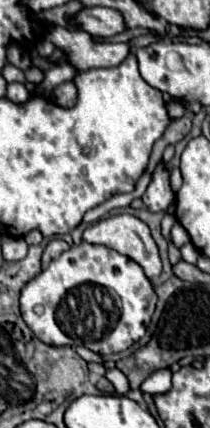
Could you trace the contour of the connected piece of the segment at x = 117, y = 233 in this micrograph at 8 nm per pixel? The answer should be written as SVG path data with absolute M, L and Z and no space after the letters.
M117 214L117 216L109 216L109 218L103 218L95 224L91 224L83 232L83 240L91 242L91 244L103 244L107 248L113 248L113 250L129 256L131 260L141 264L141 268L149 280L155 280L161 274L159 250L157 250L157 244L153 242L153 236L149 234L149 226L145 226L145 222L141 222L133 214Z

